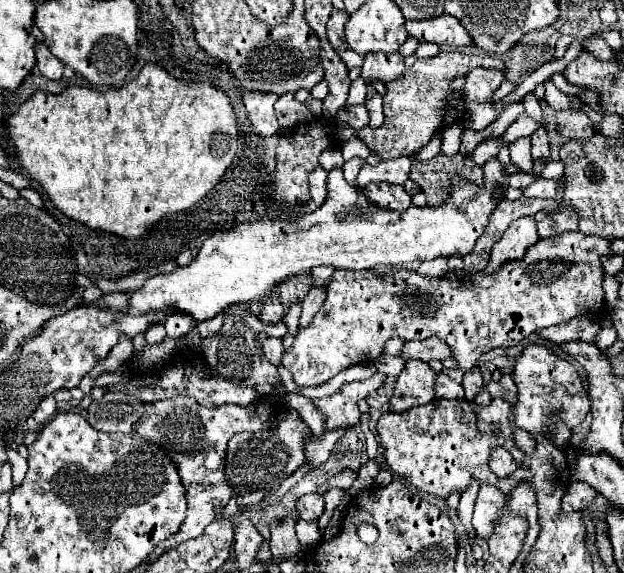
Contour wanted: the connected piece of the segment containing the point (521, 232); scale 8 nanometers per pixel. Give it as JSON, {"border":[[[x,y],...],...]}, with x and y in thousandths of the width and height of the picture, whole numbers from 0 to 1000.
{"border":[[[854,377],[829,380],[825,387],[819,387],[806,415],[790,429],[780,475],[796,471],[809,454],[825,454],[838,447],[851,426],[861,426],[861,419],[864,419],[861,384]]]}

